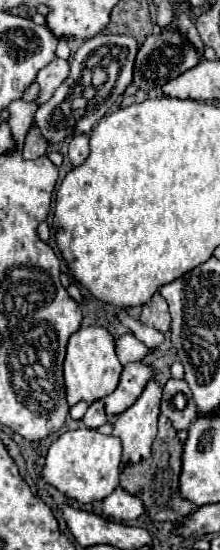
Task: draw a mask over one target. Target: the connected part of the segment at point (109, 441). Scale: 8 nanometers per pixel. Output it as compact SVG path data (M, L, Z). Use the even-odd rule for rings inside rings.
M75 429L59 435L45 457L43 477L49 485L79 503L105 499L119 485L121 441L115 435L101 435L95 429Z

